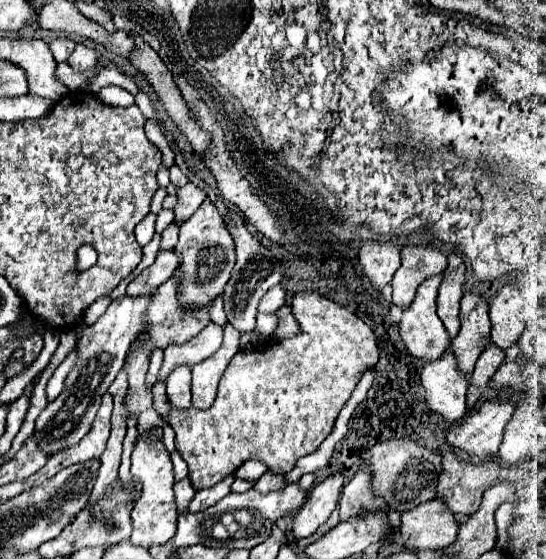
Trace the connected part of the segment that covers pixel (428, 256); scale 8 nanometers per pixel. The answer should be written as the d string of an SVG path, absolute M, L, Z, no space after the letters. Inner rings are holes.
M407 244L401 250L401 266L393 276L393 302L407 308L415 288L431 274L441 274L447 268L447 256L433 244Z

